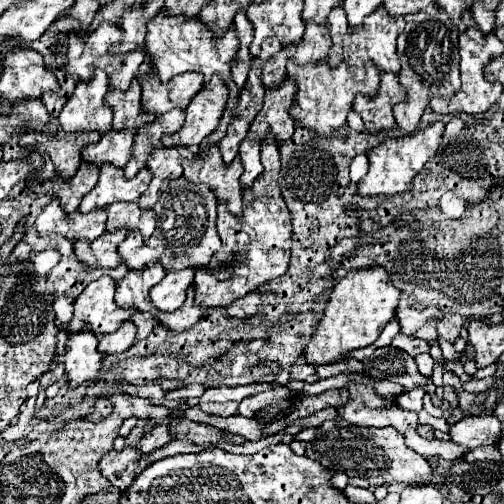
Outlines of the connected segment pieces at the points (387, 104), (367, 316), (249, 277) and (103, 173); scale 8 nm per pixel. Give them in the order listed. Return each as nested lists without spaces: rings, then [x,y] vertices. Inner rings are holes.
[[[382,73],[380,91],[374,99],[358,95],[354,101],[354,111],[362,117],[368,133],[380,133],[394,127],[392,107],[402,101],[402,87],[394,73]],[[400,93],[400,95],[398,95]]]
[[[384,267],[350,271],[334,287],[332,297],[324,309],[324,317],[316,329],[316,335],[304,351],[308,365],[312,367],[330,365],[344,359],[348,351],[372,345],[378,339],[380,331],[386,327],[386,323],[394,319],[398,307],[398,295],[400,291],[388,281],[388,273]]]
[[[266,137],[262,143],[262,165],[264,171],[260,173],[260,179],[256,179],[256,183],[244,191],[242,221],[230,215],[222,203],[218,205],[218,233],[222,239],[222,247],[208,263],[208,267],[216,271],[200,267],[194,277],[194,289],[196,289],[194,303],[204,311],[228,309],[236,299],[246,297],[262,283],[278,279],[288,271],[290,247],[292,247],[292,223],[290,223],[292,215],[280,193],[278,185],[280,157],[278,157],[278,143],[272,137]]]
[[[100,167],[100,179],[96,187],[82,199],[80,213],[92,209],[106,209],[116,201],[138,201],[150,183],[150,171],[140,171],[134,179],[126,179],[122,169]]]

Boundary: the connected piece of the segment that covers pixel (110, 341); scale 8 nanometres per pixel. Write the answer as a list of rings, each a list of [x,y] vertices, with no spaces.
[[[126,321],[120,325],[118,331],[104,335],[98,343],[98,351],[102,355],[120,355],[128,351],[136,341],[136,325],[132,321]]]

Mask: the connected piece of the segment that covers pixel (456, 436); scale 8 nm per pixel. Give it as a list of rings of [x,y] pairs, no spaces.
[[[494,415],[464,417],[450,427],[450,439],[472,451],[482,445],[496,445],[502,435],[502,423]]]

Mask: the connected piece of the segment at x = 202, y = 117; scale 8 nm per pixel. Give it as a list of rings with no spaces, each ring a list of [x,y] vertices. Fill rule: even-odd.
[[[214,77],[208,85],[202,87],[202,91],[196,93],[192,103],[186,109],[186,123],[184,127],[174,135],[164,135],[162,147],[194,147],[200,145],[206,137],[210,137],[222,117],[222,111],[226,107],[228,89],[224,83],[220,83],[218,77]]]

